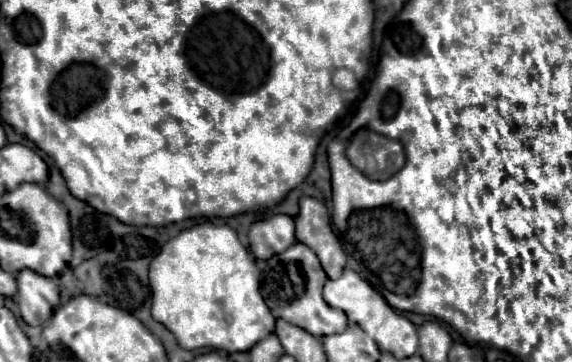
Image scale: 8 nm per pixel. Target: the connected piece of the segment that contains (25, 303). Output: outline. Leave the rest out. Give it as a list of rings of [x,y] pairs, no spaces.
[[[23,269],[17,275],[17,303],[25,323],[45,325],[47,319],[52,316],[60,303],[60,293],[55,287],[57,278],[43,277],[31,269]]]

